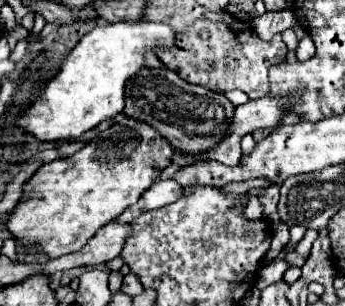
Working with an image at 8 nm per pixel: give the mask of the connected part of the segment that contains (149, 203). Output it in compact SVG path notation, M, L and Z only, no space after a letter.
M165 179L165 181L155 181L145 193L143 197L131 205L129 209L125 209L125 213L121 213L121 217L117 217L117 223L131 223L133 219L137 219L141 213L151 211L151 209L159 209L165 207L173 201L177 201L177 197L181 197L183 187L177 185L173 179Z

